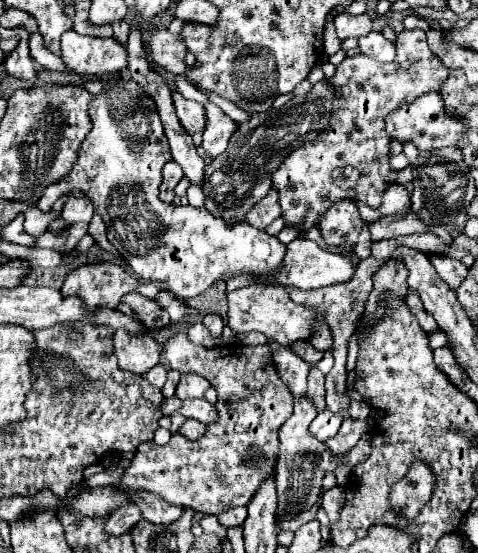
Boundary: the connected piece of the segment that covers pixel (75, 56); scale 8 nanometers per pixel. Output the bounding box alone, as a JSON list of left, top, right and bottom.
[62,30,128,74]

